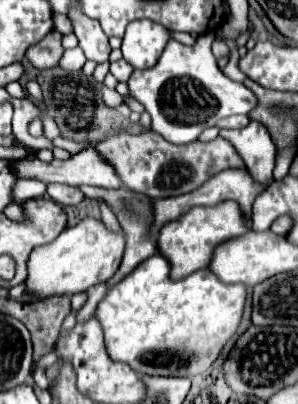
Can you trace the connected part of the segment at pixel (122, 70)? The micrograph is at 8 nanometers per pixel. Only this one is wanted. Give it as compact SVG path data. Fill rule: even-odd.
M124 58L118 60L118 62L114 62L114 64L110 64L110 72L118 78L118 82L128 82L132 70L134 70L134 68L132 68Z

